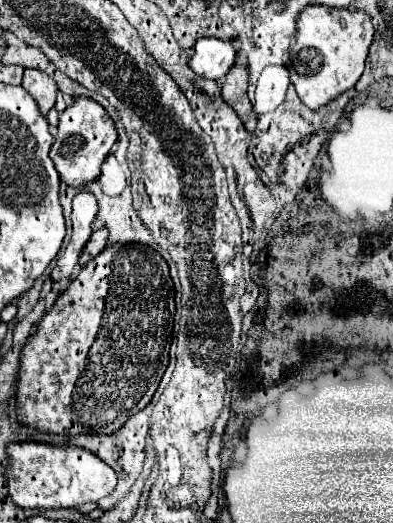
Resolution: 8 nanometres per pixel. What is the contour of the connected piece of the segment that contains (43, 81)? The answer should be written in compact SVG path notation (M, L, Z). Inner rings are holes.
M25 69L21 85L23 85L23 89L27 89L33 95L41 113L47 115L47 111L55 105L55 93L57 93L55 79L49 77L47 73L43 73L43 71Z

